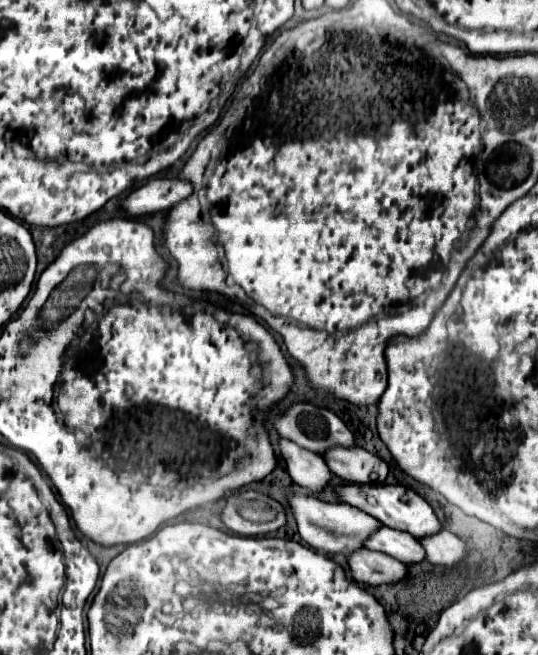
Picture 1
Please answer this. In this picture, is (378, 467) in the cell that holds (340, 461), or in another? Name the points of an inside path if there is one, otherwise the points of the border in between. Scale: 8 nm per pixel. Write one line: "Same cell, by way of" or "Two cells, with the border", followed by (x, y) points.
Same cell, by way of (363, 456)

